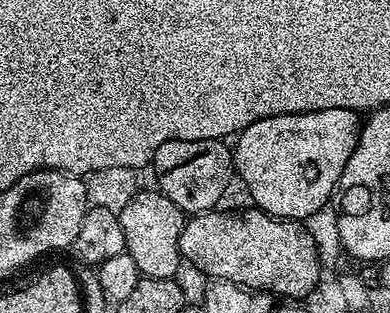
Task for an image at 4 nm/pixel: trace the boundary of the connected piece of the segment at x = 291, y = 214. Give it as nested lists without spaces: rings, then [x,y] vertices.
[[[348,108],[281,114],[248,124],[233,139],[234,173],[240,175],[257,209],[273,218],[307,220],[335,197],[348,156],[358,143],[360,118]]]

